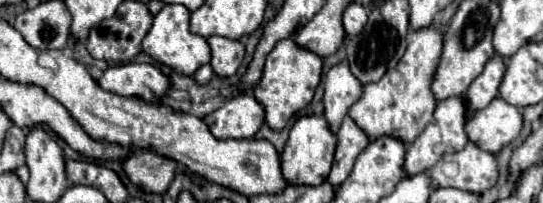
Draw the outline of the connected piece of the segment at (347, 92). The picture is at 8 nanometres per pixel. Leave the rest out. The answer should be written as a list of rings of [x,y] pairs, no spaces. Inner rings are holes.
[[[343,61],[335,65],[327,77],[325,77],[325,121],[329,123],[329,129],[337,133],[341,127],[341,121],[347,115],[347,109],[361,97],[363,85],[357,83],[355,75],[349,71],[349,65]]]

